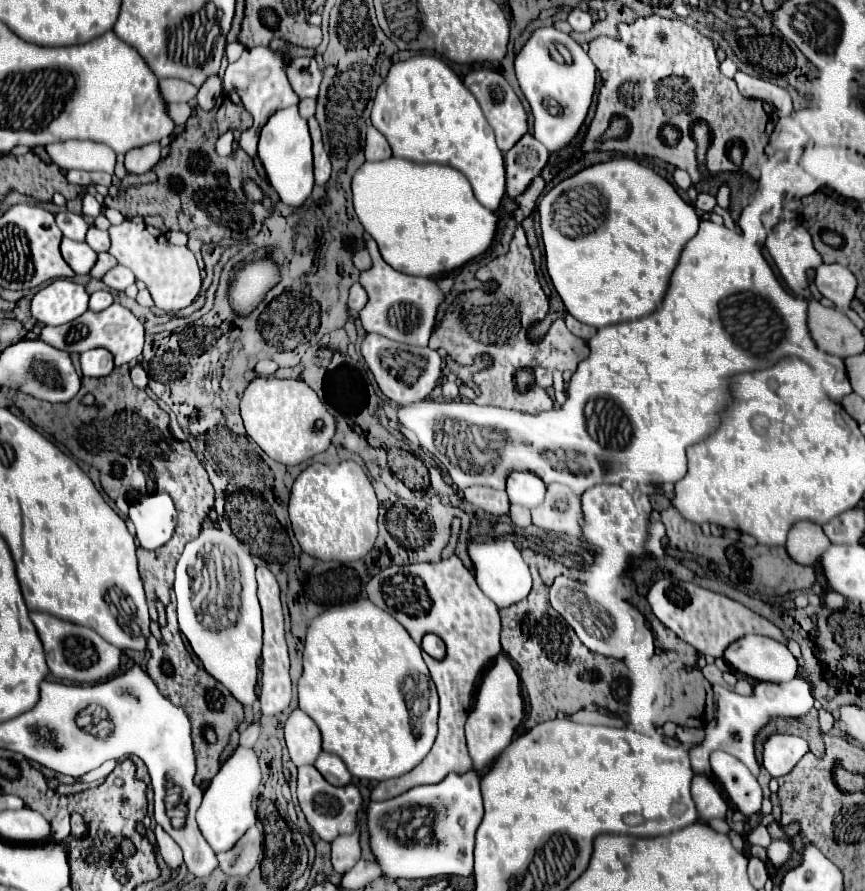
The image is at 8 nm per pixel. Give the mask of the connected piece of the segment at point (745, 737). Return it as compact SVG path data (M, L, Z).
M795 678L791 682L775 684L771 682L760 681L761 692L765 694L757 694L759 690L753 688L753 692L749 696L737 694L735 690L729 688L729 684L721 686L721 684L713 684L713 694L715 694L715 718L709 724L709 728L705 728L705 734L719 734L719 730L733 730L733 744L735 744L735 758L739 758L749 770L753 770L753 774L759 772L759 764L755 760L755 738L759 734L761 728L765 728L773 718L801 718L805 716L811 708L813 708L813 694L811 694L811 686L805 678Z

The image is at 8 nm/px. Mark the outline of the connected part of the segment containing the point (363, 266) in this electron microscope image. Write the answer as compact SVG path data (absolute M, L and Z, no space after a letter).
M355 250L355 254L353 254L353 262L355 262L355 266L357 266L361 272L371 268L371 256L369 256L367 250Z

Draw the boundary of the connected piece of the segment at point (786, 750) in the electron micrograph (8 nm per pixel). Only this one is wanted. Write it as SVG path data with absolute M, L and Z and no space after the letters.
M775 734L765 742L763 766L773 778L785 776L809 752L809 744L801 736Z

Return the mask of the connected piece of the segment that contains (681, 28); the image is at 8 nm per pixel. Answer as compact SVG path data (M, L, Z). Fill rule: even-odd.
M655 14L637 18L633 24L619 24L619 34L619 40L599 36L589 42L589 58L599 70L603 68L607 76L599 90L597 112L587 128L583 150L621 150L637 156L647 154L689 172L693 184L697 184L701 174L697 170L697 144L691 130L701 120L709 126L709 172L737 170L729 158L729 148L735 142L741 142L743 170L757 180L761 164L767 160L765 146L769 142L769 116L763 102L741 96L735 82L721 76L713 42L681 20L669 20ZM687 32L689 36L685 36ZM707 88L715 88L721 100L711 102L705 94ZM665 124L675 126L681 134L675 148L661 140L661 128ZM609 128L613 130L613 136L601 142L599 138Z

